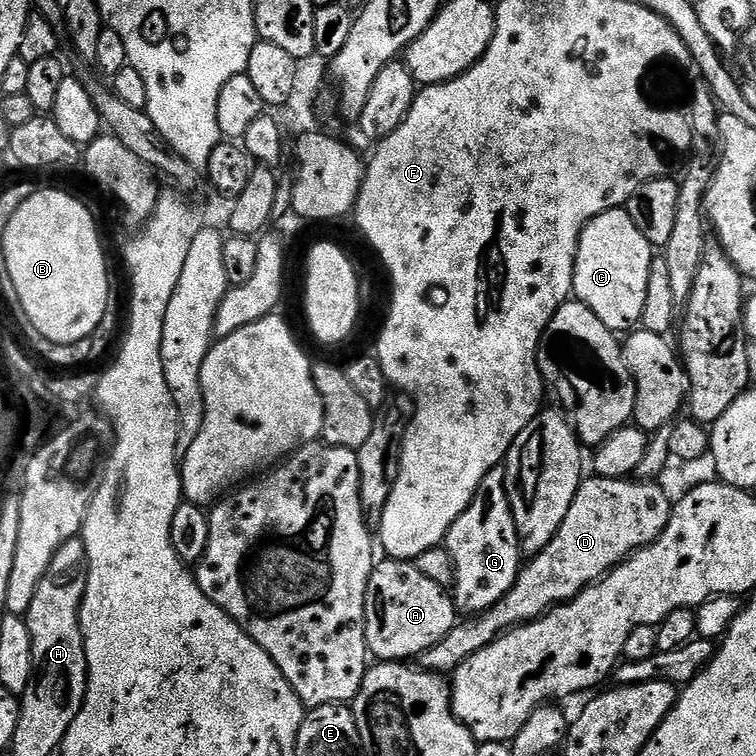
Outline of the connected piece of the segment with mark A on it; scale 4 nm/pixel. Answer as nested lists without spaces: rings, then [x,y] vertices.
[[[391,558],[381,561],[381,564],[379,561],[373,567],[364,599],[364,629],[368,651],[380,662],[408,662],[420,657],[426,650],[430,650],[430,646],[434,646],[434,642],[442,642],[442,638],[450,634],[450,630],[458,623],[456,602],[445,585],[430,582],[430,578],[424,577],[415,563]]]

